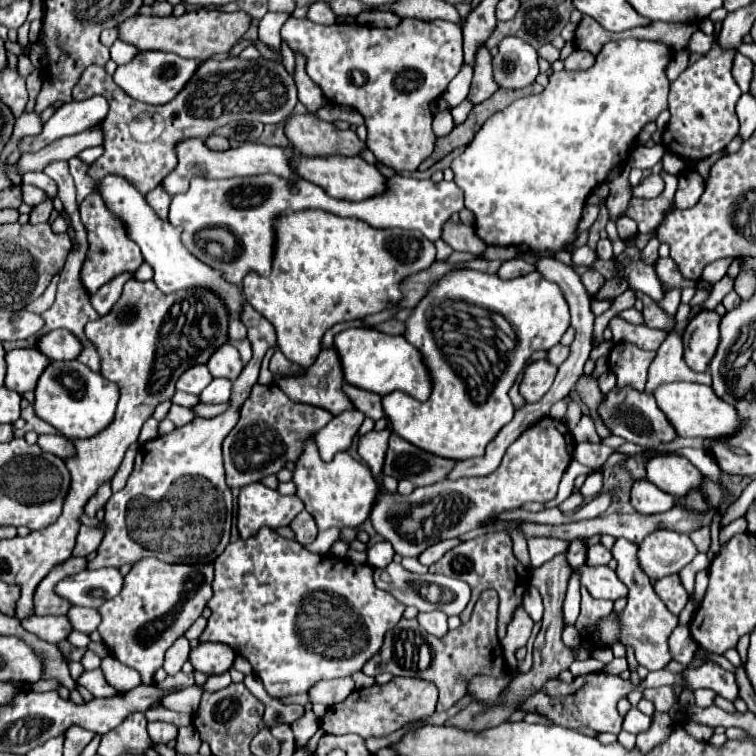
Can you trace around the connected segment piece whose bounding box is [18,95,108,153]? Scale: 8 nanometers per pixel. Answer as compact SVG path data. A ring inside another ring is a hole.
M102 95L90 97L86 101L64 103L44 123L38 135L22 137L18 143L18 149L22 153L44 149L44 145L50 145L60 137L82 133L84 129L88 129L88 125L98 125L106 115L108 115L108 101Z

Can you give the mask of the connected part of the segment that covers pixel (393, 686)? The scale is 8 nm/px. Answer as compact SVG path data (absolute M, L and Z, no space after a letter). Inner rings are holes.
M394 677L386 685L372 685L366 689L356 689L342 703L328 707L326 715L320 721L320 727L330 735L346 735L356 733L364 739L368 737L386 737L398 729L402 729L410 721L418 721L420 717L432 715L436 711L436 685L422 679L410 677Z

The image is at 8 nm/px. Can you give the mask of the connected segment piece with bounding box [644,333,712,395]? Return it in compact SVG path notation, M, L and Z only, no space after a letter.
M668 333L666 341L660 345L660 349L656 351L656 357L650 365L652 375L648 375L646 381L646 393L652 395L656 387L664 385L664 383L672 383L672 381L694 381L694 383L704 383L710 385L710 373L696 373L692 371L684 359L682 359L682 339L676 333Z

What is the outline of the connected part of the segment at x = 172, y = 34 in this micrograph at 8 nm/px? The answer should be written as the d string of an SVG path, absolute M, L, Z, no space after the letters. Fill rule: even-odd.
M198 9L198 11L186 11L182 17L152 17L152 15L134 15L126 19L120 29L120 39L136 45L142 51L166 51L176 53L180 57L206 61L214 53L228 53L248 31L250 17L244 11L224 13L216 9Z

